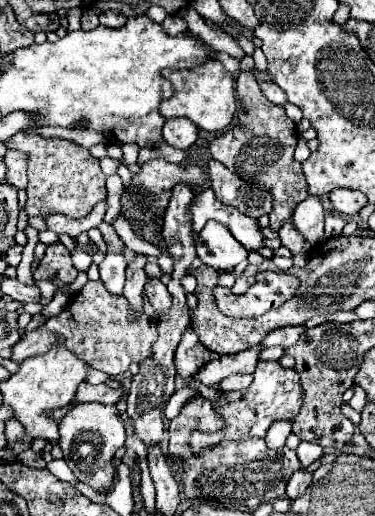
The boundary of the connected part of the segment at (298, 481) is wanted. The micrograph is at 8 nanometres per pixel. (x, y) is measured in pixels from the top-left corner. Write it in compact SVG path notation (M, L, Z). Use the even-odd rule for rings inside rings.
M297 470L293 476L291 476L291 480L287 482L287 496L291 498L291 500L295 500L295 498L299 498L305 490L307 490L307 486L311 484L311 472L307 472L307 470Z

